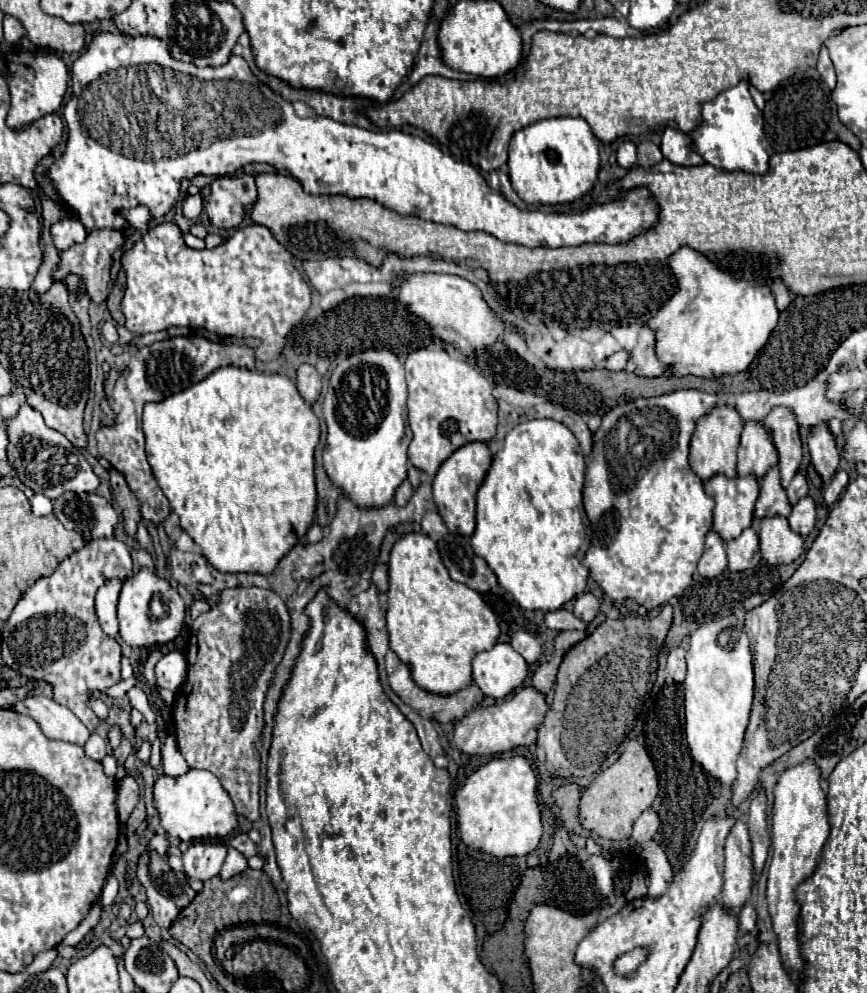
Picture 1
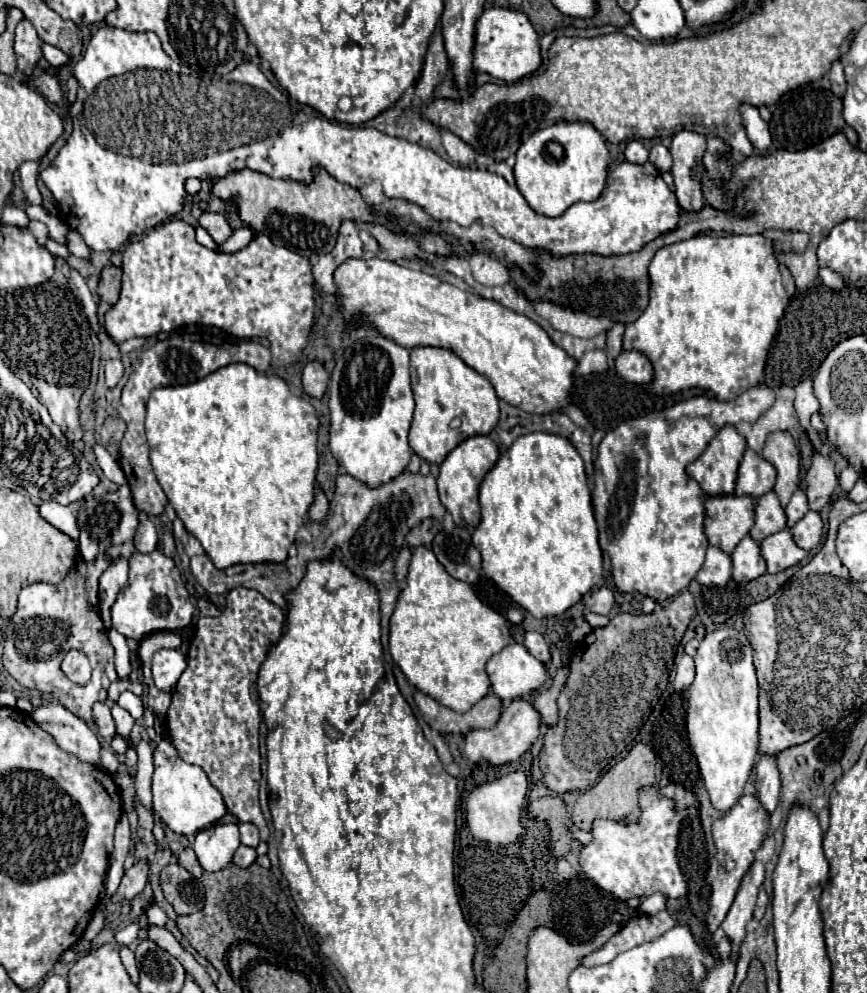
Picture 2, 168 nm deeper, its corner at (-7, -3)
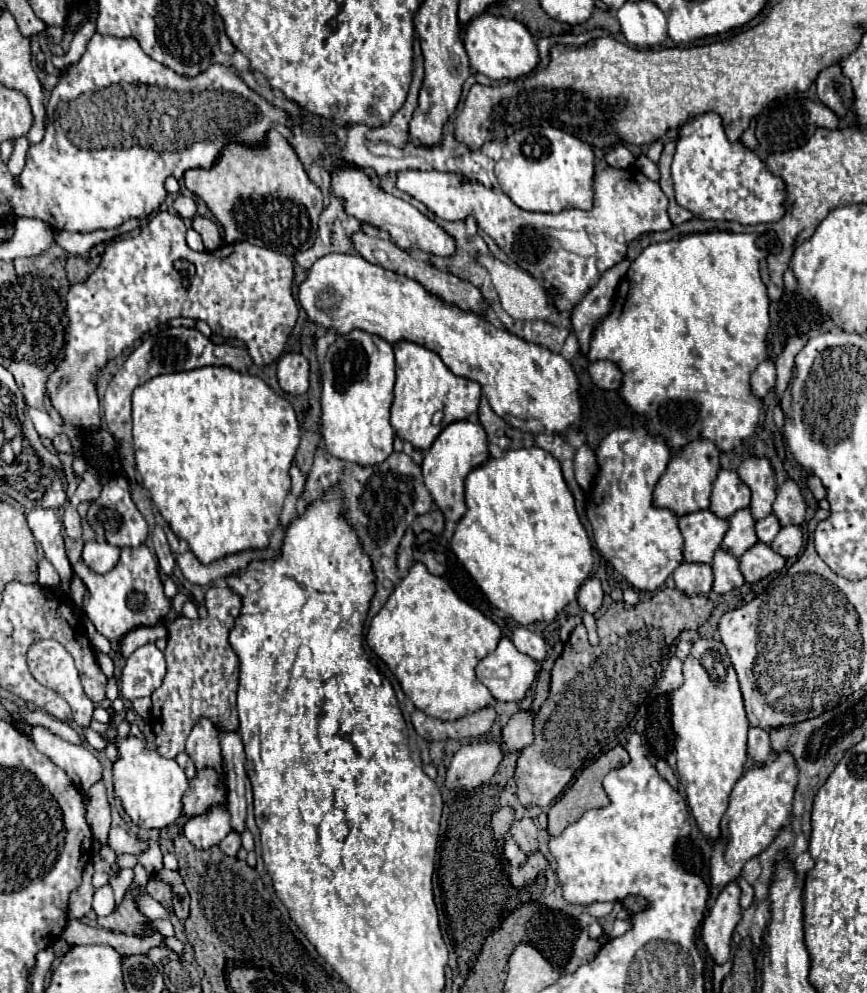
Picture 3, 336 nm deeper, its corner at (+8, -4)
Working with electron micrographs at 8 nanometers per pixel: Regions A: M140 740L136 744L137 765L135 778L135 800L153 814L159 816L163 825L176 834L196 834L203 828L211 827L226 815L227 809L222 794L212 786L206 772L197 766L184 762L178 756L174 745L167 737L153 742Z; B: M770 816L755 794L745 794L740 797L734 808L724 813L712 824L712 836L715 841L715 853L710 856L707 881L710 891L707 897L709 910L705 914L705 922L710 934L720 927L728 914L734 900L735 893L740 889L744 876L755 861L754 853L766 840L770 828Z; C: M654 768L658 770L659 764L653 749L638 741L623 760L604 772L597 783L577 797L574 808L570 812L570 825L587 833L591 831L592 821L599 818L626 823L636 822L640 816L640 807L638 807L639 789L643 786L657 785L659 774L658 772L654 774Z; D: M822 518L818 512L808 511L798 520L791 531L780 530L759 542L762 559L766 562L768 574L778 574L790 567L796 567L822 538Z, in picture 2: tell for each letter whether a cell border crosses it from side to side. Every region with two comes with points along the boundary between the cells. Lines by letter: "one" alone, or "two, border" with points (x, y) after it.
A: two, border (153, 751), (153, 771), (150, 778), (151, 810)
B: one
C: one
D: two, border (791, 531), (793, 541), (807, 552)

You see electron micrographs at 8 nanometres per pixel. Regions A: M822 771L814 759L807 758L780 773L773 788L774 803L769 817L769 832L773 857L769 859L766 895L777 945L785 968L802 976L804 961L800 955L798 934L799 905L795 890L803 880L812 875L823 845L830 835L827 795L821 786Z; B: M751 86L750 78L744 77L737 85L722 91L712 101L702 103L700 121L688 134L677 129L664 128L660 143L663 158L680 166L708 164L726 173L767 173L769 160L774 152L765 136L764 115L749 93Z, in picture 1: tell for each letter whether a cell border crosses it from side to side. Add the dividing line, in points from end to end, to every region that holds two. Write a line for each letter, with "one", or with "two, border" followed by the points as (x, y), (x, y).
A: one
B: two, border (688, 134), (692, 149), (704, 163)

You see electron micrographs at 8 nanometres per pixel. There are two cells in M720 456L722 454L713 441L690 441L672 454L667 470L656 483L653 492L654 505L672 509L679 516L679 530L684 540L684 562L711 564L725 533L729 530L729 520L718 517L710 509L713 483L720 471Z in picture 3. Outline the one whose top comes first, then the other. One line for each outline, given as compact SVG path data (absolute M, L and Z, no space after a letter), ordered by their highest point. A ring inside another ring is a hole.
M695 439L678 452L674 452L667 470L656 483L653 492L654 505L672 509L678 516L709 509L713 483L720 471L720 456L722 454L717 445L707 439Z
M710 508L697 510L694 513L686 513L686 515L679 516L679 530L681 530L684 540L684 562L711 564L715 552L720 548L725 537L725 533L729 530L729 520L718 517Z

